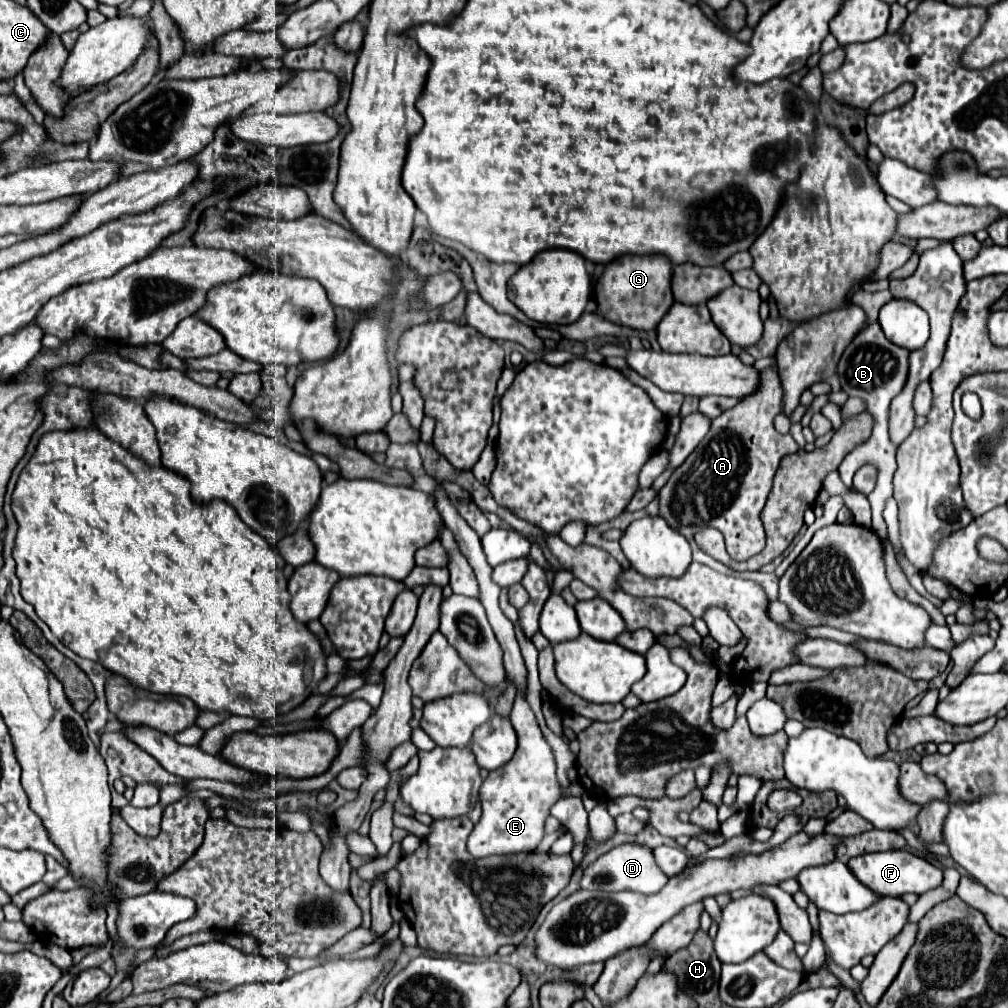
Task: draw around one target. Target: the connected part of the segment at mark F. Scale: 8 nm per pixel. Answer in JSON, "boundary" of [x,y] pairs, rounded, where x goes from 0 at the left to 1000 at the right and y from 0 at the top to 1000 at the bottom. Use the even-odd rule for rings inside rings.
{"boundary":[[[899,843],[855,847],[855,849],[849,849],[847,853],[843,853],[841,861],[847,865],[847,869],[851,869],[853,875],[857,875],[861,881],[871,885],[873,889],[895,889],[899,885],[907,885],[913,889],[917,885],[931,881],[937,871],[937,867],[931,859],[927,859],[927,857],[919,855],[917,851],[913,851],[905,845],[899,845]]]}

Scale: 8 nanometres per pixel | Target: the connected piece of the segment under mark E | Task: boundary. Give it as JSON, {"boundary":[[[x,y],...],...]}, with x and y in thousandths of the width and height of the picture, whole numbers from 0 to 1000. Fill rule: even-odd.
{"boundary":[[[512,690],[506,716],[514,728],[514,746],[506,758],[488,764],[476,782],[478,812],[464,831],[464,845],[468,845],[468,849],[530,843],[540,831],[540,813],[546,808],[546,800],[556,792],[548,744],[534,722],[530,706],[518,690]]]}

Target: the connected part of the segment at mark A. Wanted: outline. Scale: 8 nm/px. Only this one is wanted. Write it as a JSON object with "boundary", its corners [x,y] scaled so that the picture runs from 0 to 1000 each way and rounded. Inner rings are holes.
{"boundary":[[[762,363],[754,369],[754,379],[750,387],[738,393],[728,405],[716,409],[706,417],[702,431],[690,442],[690,446],[673,462],[661,482],[653,488],[655,492],[655,512],[663,516],[663,520],[673,526],[683,536],[696,524],[706,522],[718,530],[720,546],[728,556],[742,556],[756,548],[758,544],[758,524],[754,518],[754,506],[760,500],[762,488],[766,484],[768,468],[774,456],[782,450],[792,448],[792,440],[784,431],[774,431],[768,425],[768,413],[774,409],[776,401],[776,385],[772,381],[770,363]]]}

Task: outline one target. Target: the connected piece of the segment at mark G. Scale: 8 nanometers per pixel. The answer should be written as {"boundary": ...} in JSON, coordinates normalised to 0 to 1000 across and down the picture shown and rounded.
{"boundary":[[[619,252],[599,264],[599,270],[593,276],[589,290],[591,290],[593,310],[601,317],[631,327],[649,327],[669,302],[667,260],[657,252],[645,252],[645,254]]]}

